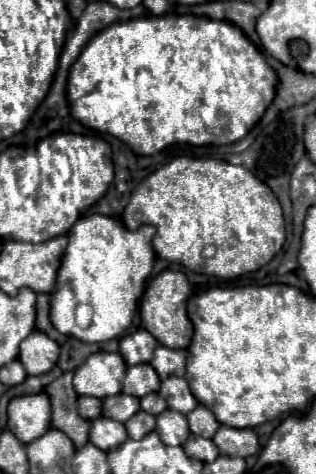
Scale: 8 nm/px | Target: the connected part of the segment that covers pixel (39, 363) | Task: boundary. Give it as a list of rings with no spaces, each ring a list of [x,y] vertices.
[[[35,330],[21,342],[19,360],[25,366],[27,374],[39,376],[49,372],[59,358],[59,344],[47,334]]]

